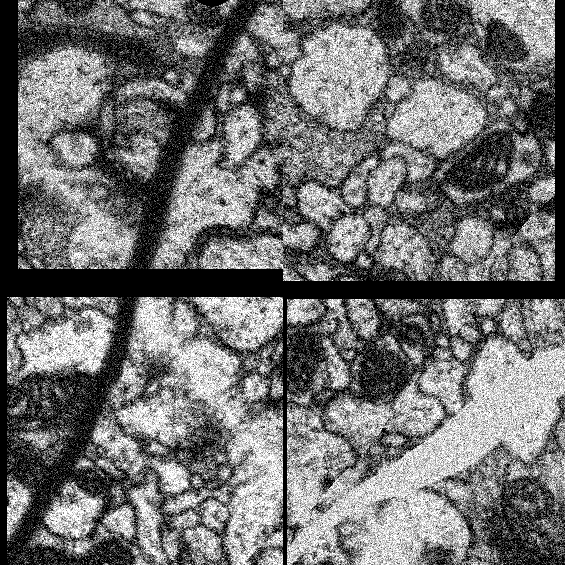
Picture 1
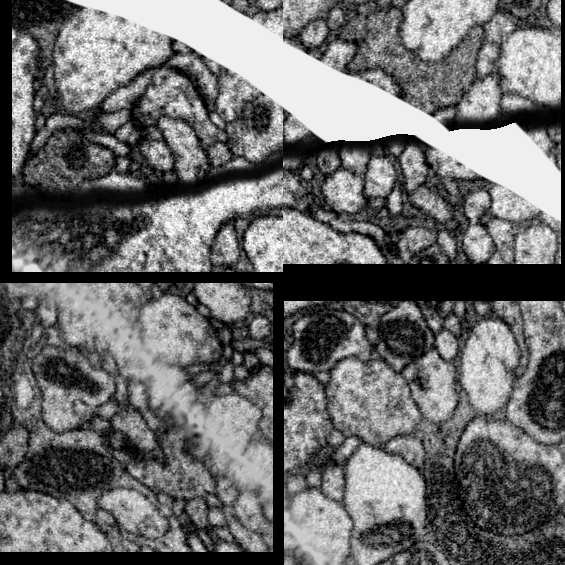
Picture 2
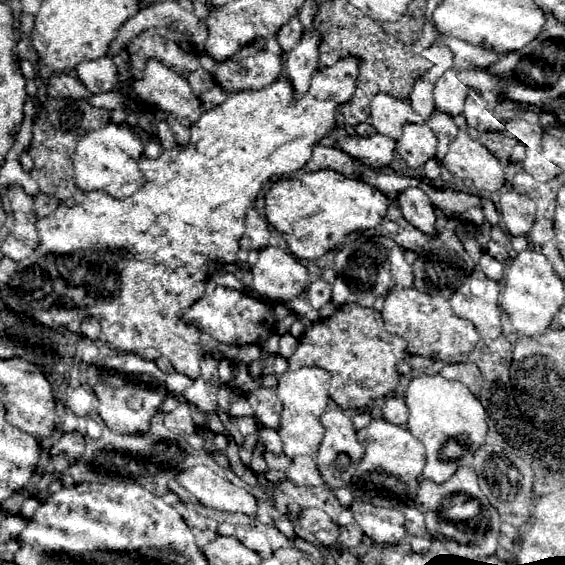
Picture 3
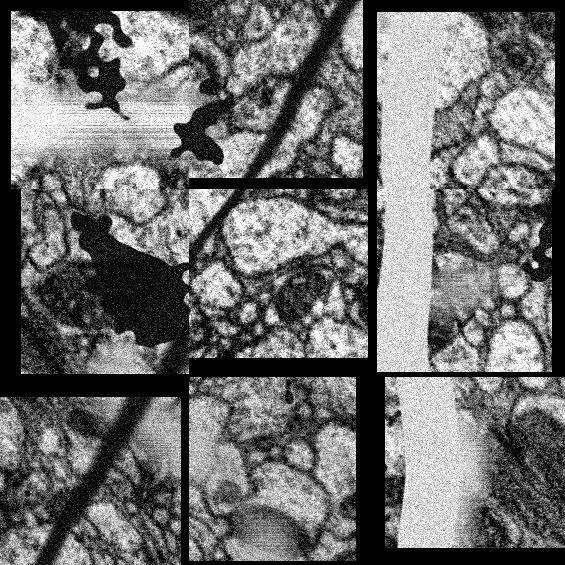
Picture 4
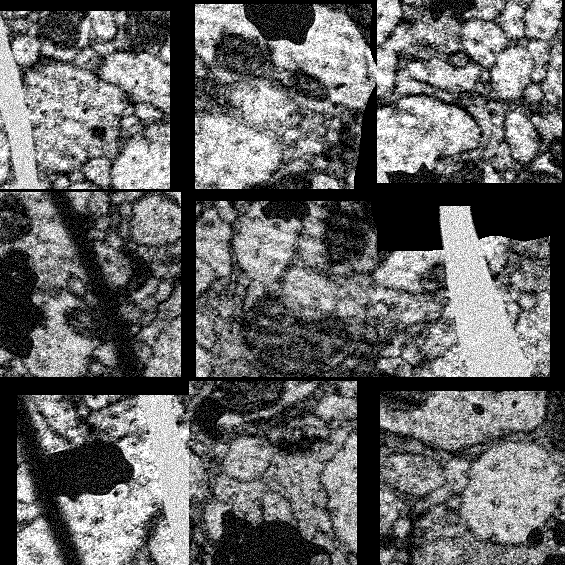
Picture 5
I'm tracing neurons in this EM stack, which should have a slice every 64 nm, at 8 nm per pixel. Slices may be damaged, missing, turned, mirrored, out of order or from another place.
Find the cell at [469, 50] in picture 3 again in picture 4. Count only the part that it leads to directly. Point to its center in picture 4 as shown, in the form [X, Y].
[512, 155]

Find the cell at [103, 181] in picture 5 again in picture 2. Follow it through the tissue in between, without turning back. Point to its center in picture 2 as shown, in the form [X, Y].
[334, 484]

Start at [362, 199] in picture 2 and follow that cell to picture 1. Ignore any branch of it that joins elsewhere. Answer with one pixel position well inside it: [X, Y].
[296, 238]

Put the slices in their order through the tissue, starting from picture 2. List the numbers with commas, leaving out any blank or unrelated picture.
2, 4, 3, 1, 5

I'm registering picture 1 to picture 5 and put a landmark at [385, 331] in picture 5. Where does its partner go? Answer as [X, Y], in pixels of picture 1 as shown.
[158, 56]

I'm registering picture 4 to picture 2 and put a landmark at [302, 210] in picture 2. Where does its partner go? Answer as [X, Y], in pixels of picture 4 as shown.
[300, 199]

